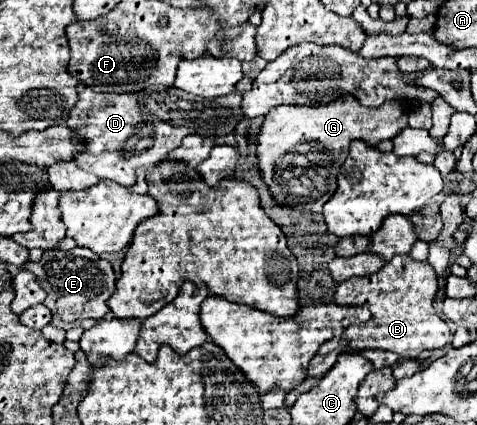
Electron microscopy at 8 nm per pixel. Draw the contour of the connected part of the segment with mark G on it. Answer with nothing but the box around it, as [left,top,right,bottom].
[257,95,409,213]

